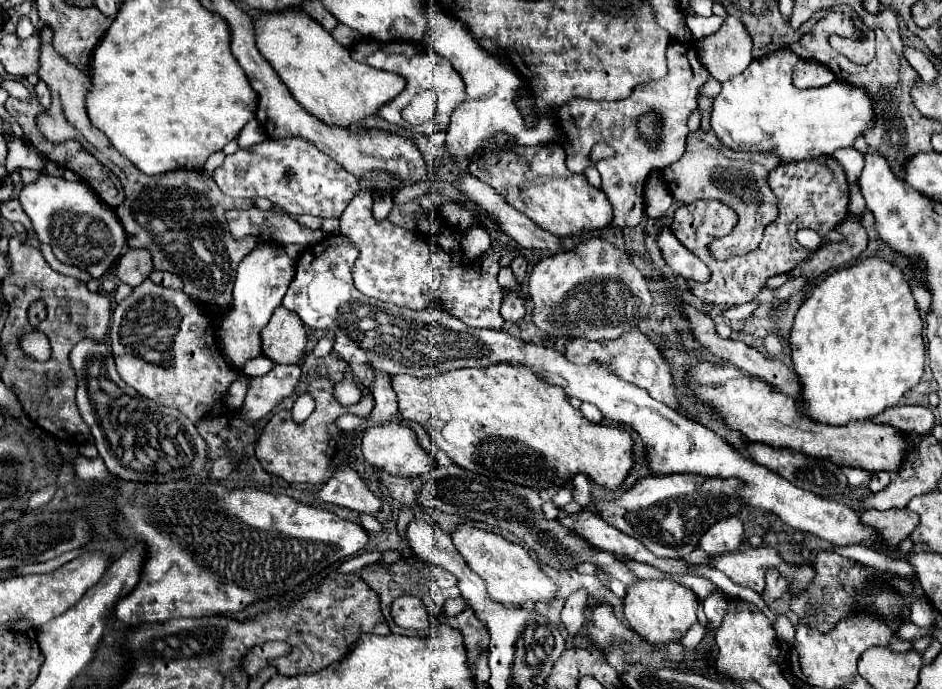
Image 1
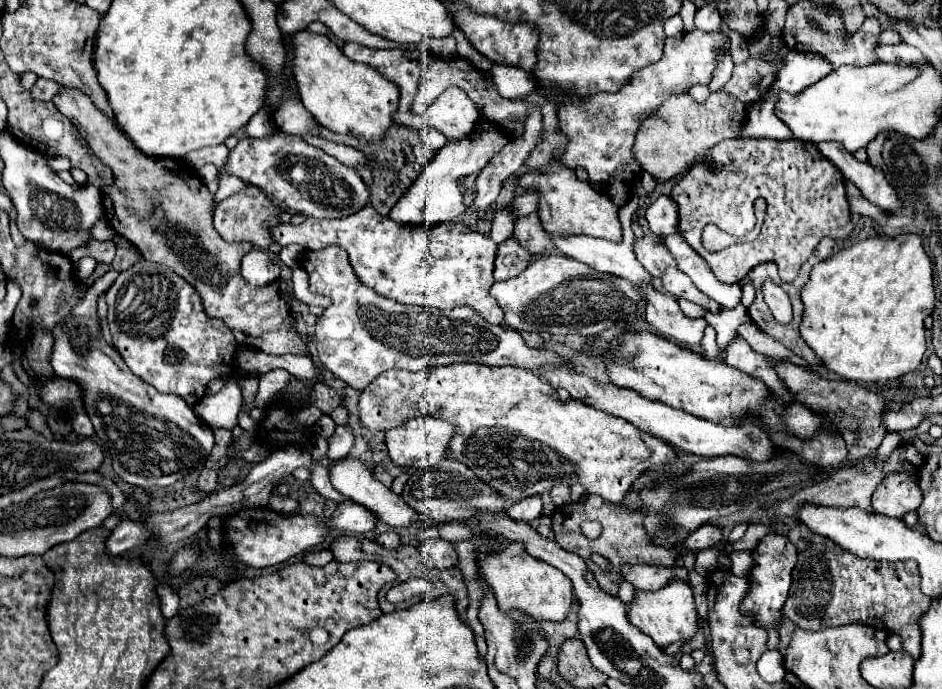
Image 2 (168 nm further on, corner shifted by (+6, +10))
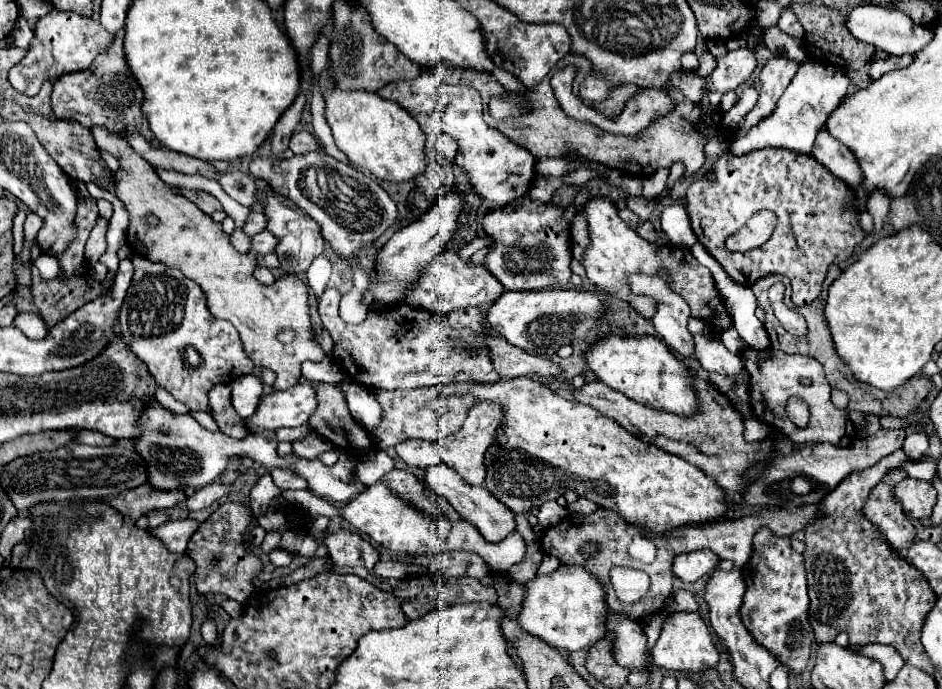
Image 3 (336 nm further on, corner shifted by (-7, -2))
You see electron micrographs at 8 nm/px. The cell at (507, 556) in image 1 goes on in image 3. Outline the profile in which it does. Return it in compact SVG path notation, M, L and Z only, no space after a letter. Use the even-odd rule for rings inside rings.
M560 565L550 575L536 575L524 583L524 601L518 625L556 649L578 651L604 637L606 595L598 579L578 565Z

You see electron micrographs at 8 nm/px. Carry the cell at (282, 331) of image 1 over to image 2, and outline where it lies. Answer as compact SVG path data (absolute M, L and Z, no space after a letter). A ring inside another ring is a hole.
M63 89L63 93L59 93L53 99L53 103L67 119L71 119L75 123L77 129L83 131L83 137L87 139L91 151L115 175L113 185L105 187L105 191L103 191L105 197L113 205L111 211L107 211L107 223L113 227L115 233L119 233L121 237L131 241L147 261L155 261L155 263L161 263L165 267L171 267L177 275L187 279L197 289L197 293L201 295L207 315L223 319L225 325L233 331L239 345L253 347L253 349L259 349L259 351L269 353L269 355L285 355L285 353L307 355L309 353L305 341L301 339L301 335L297 333L297 329L291 323L291 315L289 315L291 313L289 311L291 293L289 293L287 283L283 279L277 279L275 283L265 285L265 287L249 287L241 279L241 257L251 251L251 243L227 243L225 239L219 237L219 233L213 227L213 217L211 217L213 195L201 183L201 179L197 177L193 167L189 173L189 165L183 159L175 159L175 171L173 171L173 159L171 157L157 157L155 159L155 157L149 157L149 155L137 151L137 147L133 147L133 143L129 143L129 139L109 119L105 119L105 115L91 103L91 99L83 91ZM275 313L287 317L285 325L277 333L263 333L259 329L261 319L267 315L275 315Z

